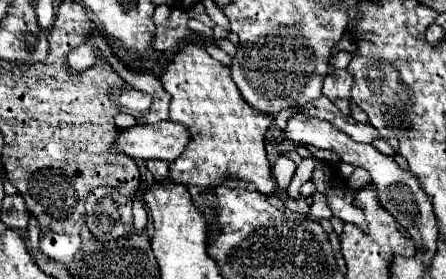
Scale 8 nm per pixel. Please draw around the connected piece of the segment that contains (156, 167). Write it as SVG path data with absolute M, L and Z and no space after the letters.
M151 160L147 162L147 168L151 170L153 178L157 182L165 182L169 178L169 172L167 172L167 162L161 162L161 160Z

